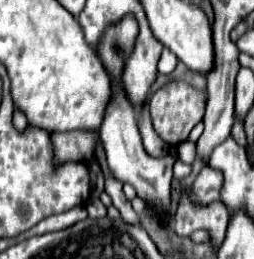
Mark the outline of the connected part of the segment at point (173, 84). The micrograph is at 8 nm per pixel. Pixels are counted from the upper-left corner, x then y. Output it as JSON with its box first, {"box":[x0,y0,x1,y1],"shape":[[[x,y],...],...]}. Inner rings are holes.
{"box":[149,81,205,145],"shape":[[[169,81],[165,83],[161,89],[157,89],[151,95],[149,107],[151,107],[151,121],[153,121],[153,129],[157,131],[157,135],[169,143],[169,145],[177,145],[181,141],[185,141],[191,133],[191,129],[203,119],[205,115],[205,93],[187,85],[185,81]]]}

